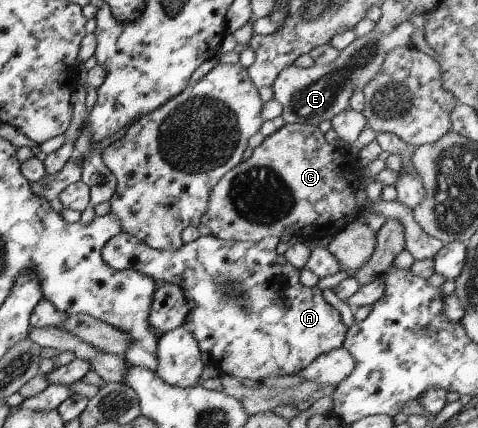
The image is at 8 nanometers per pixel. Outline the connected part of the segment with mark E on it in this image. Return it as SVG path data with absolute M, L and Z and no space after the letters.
M408 22L395 26L389 34L381 34L373 28L364 36L354 38L345 48L339 51L339 56L331 64L310 67L283 68L270 86L273 90L272 98L282 106L281 118L285 123L311 124L316 126L323 120L331 120L333 116L348 109L349 96L355 90L363 90L373 76L377 74L382 65L383 58L393 48L410 44L410 39L415 27Z

